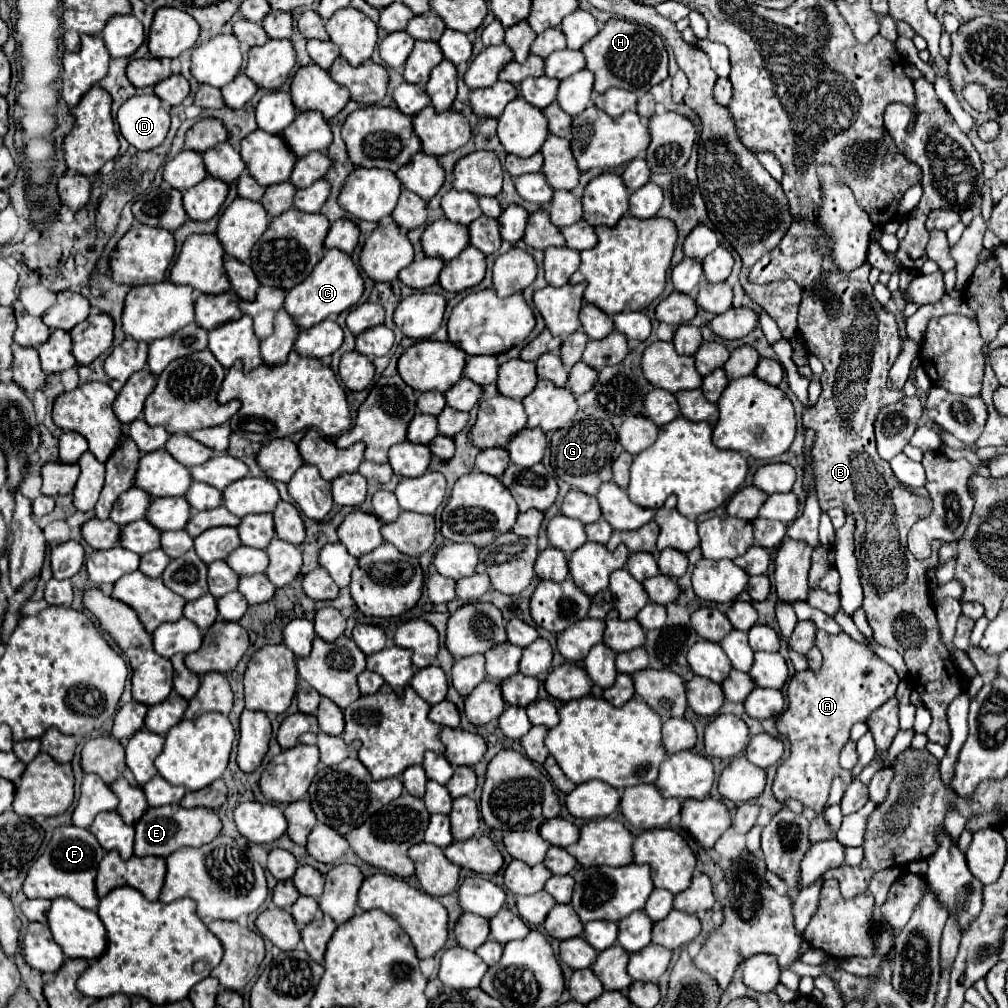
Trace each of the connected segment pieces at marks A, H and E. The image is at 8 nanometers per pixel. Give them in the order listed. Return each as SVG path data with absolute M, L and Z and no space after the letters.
M818 630L816 646L824 656L820 670L798 672L788 686L788 708L778 718L780 734L790 740L790 758L782 762L774 778L774 796L780 804L788 798L802 802L804 806L818 812L818 818L810 822L809 840L819 842L834 838L826 823L822 808L830 794L830 784L836 776L844 782L852 782L852 774L842 770L838 764L838 754L842 746L850 740L850 728L856 722L866 722L868 716L880 708L888 698L896 694L898 674L896 670L866 650L862 644L854 642L846 632L836 636Z
M608 20L598 36L584 44L582 52L586 56L586 68L596 76L594 90L600 94L614 86L636 94L646 94L652 86L668 78L668 52L662 38L650 28L628 20Z
M168 804L158 808L148 808L148 812L136 822L136 840L134 840L134 854L136 856L170 856L178 848L192 846L200 848L212 842L220 830L222 820L216 810L212 808L184 808L180 804Z

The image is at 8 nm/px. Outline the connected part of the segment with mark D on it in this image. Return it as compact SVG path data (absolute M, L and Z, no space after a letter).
M134 96L126 100L118 114L122 136L136 150L152 150L160 146L170 130L170 114L162 108L158 96Z

